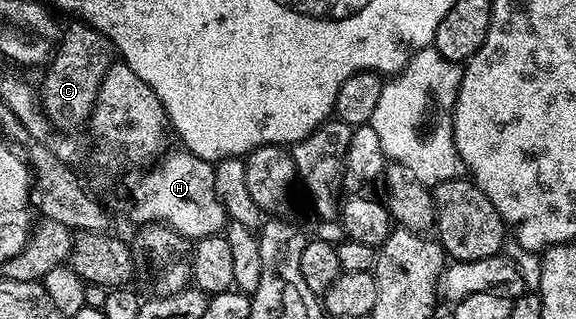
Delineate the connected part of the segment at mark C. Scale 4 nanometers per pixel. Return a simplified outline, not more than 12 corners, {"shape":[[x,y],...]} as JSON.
{"shape":[[88,22],[62,27],[37,86],[56,130],[90,123],[116,58]]}

